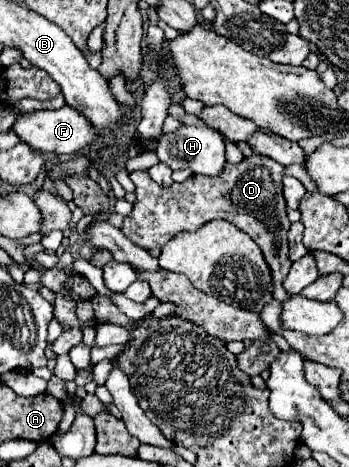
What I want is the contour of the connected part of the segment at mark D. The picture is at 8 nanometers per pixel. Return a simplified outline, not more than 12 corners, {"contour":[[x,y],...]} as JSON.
{"contour":[[255,154],[159,186],[131,172],[121,232],[165,246],[227,220],[261,248],[273,298],[287,296],[283,170]]}

